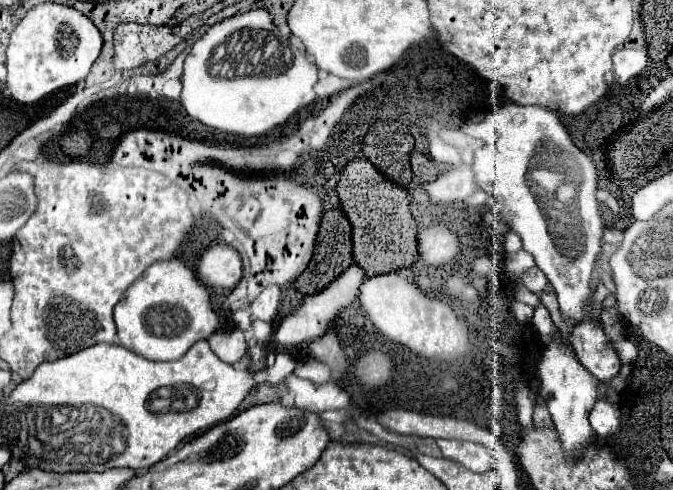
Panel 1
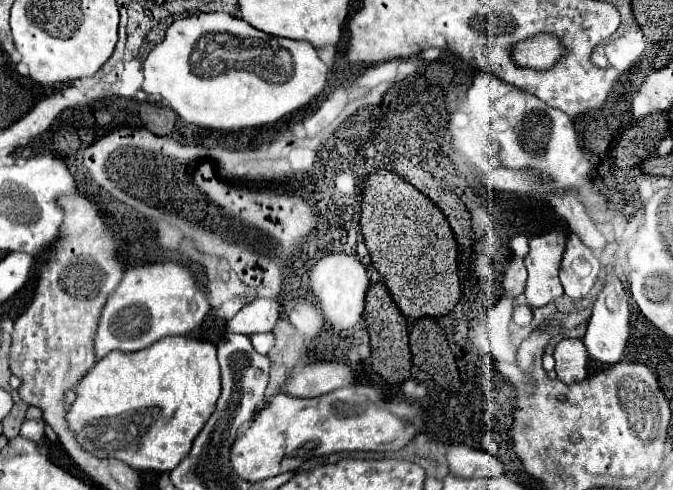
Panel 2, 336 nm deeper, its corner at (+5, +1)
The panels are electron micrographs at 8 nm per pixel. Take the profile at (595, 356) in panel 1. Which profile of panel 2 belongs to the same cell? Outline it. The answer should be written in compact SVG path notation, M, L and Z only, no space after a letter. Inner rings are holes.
M561 339L555 349L555 371L557 379L565 385L583 381L587 377L587 359L589 353L579 339Z

